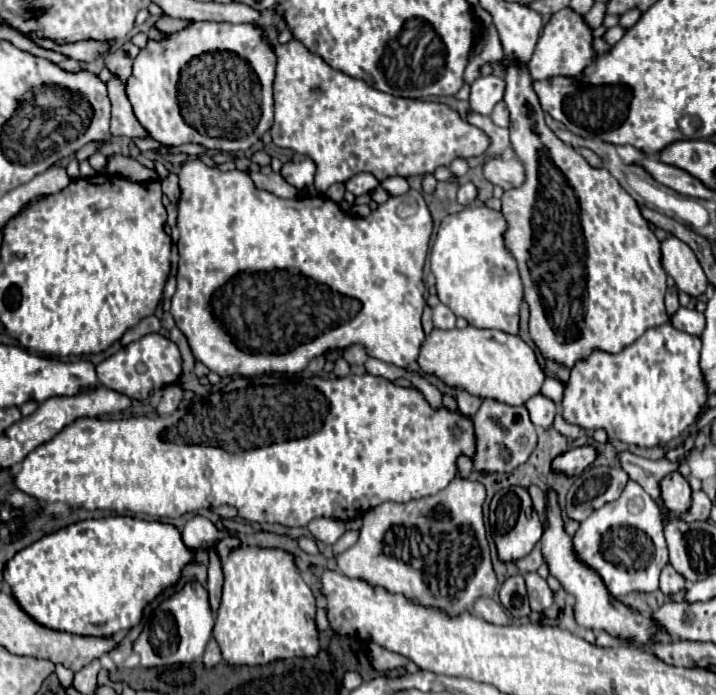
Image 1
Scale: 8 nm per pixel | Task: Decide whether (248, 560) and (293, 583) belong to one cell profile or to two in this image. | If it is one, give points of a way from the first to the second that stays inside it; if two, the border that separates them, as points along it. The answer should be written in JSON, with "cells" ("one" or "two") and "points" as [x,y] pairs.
{"cells":"one","points":[[274,563]]}

